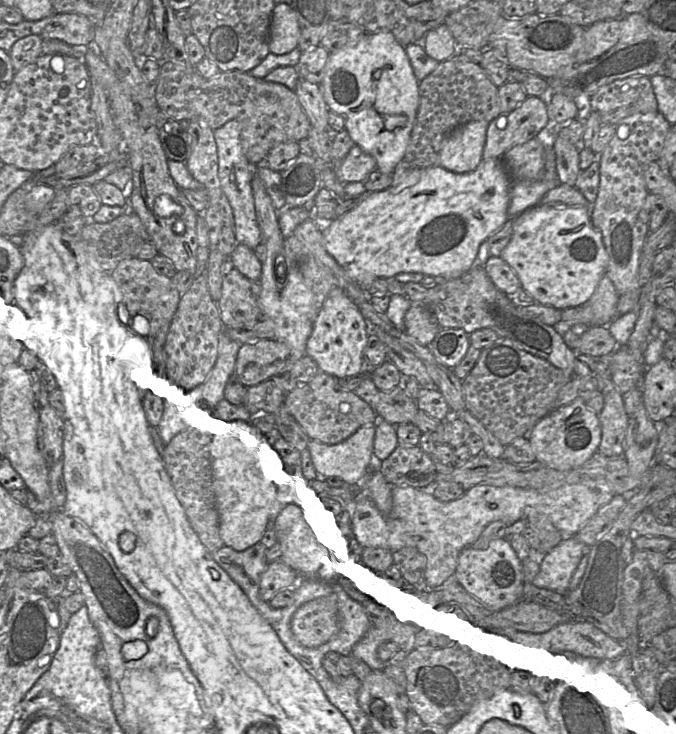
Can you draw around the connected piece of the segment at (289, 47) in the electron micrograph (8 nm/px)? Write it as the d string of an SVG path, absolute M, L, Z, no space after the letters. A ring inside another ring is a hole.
M285 3L275 5L270 25L270 53L288 54L299 44L301 30L293 8Z

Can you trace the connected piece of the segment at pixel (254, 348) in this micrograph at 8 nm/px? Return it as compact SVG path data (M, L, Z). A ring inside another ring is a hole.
M277 339L242 344L236 356L233 376L245 388L257 385L278 374L290 356L289 347Z

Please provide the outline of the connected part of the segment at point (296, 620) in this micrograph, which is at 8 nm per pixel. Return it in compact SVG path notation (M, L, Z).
M336 595L302 604L293 614L290 627L294 638L306 647L317 647L329 641L341 627Z

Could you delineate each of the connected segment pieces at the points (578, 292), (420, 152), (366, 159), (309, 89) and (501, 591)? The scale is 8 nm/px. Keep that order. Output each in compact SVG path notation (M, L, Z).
M540 203L514 217L512 236L501 257L517 274L522 289L538 304L561 311L588 301L608 261L588 208Z
M454 55L450 59L440 62L438 67L419 83L419 107L404 160L418 168L439 165L442 146L452 131L470 121L490 123L501 114L498 89L479 64L473 63L463 55Z
M355 145L336 169L336 177L344 184L363 183L376 166L375 158Z
M300 77L294 92L312 126L319 130L328 131L330 109L323 97L321 87Z
M492 540L484 549L464 548L457 560L453 573L460 588L471 598L478 601L486 611L497 612L519 600L523 595L523 575L521 561L508 540Z

